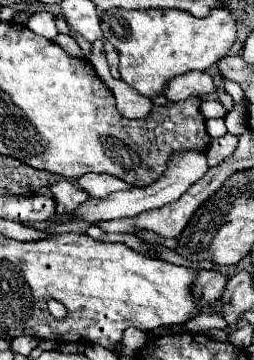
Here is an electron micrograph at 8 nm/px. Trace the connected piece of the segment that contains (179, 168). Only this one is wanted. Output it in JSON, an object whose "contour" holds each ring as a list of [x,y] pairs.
{"contour":[[[183,149],[181,153],[175,151],[167,163],[167,169],[161,173],[161,177],[157,177],[157,181],[153,181],[153,185],[147,185],[141,189],[133,187],[127,191],[117,191],[117,193],[107,195],[105,199],[87,199],[85,203],[81,203],[81,207],[77,207],[67,217],[55,215],[51,221],[53,223],[69,223],[69,221],[81,219],[87,223],[99,223],[99,221],[111,221],[111,219],[123,219],[123,217],[137,217],[139,213],[159,209],[163,205],[177,201],[177,197],[181,197],[193,183],[197,183],[205,175],[207,169],[209,167],[207,167],[205,151],[197,151],[197,149]]]}

